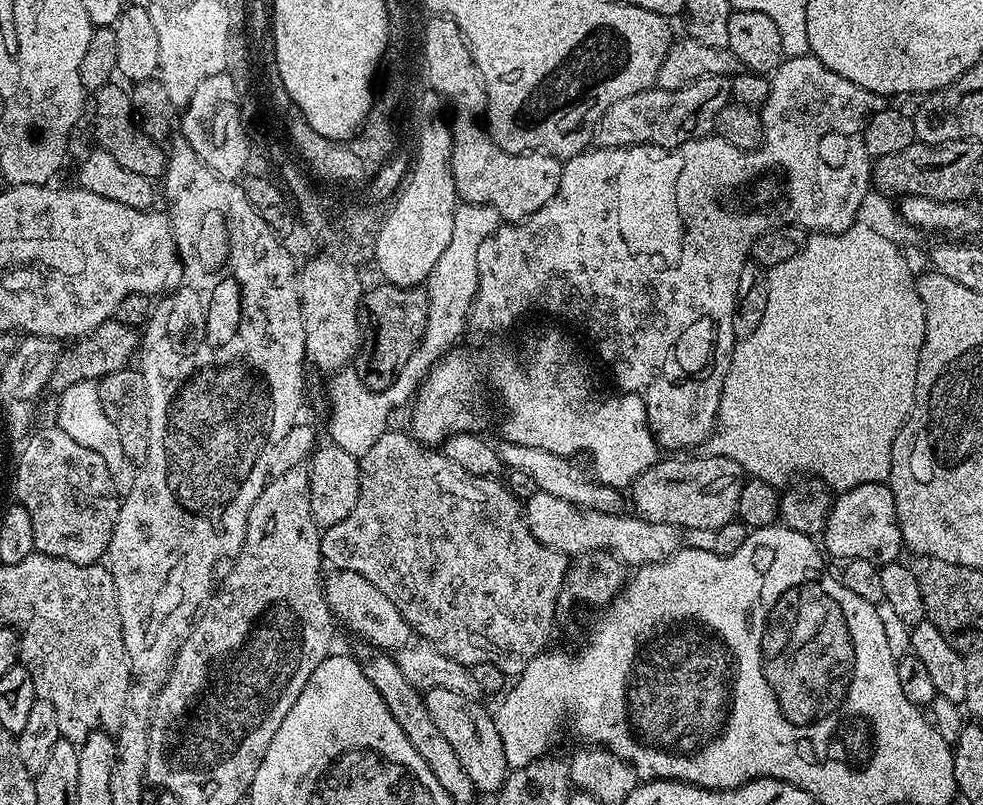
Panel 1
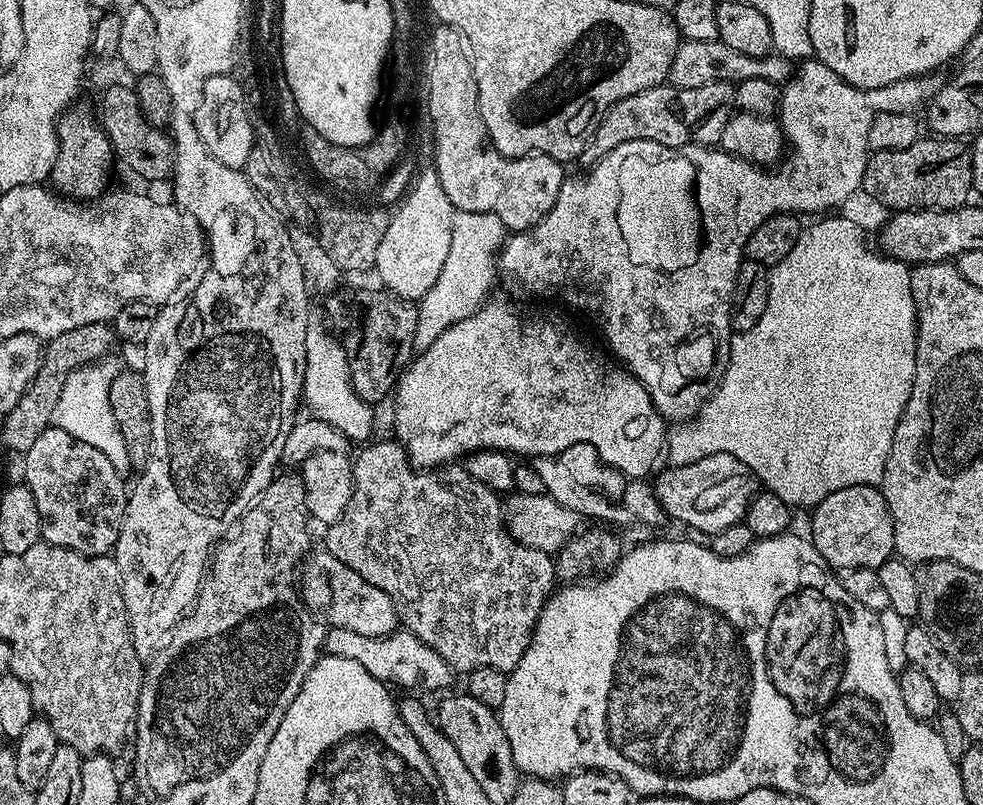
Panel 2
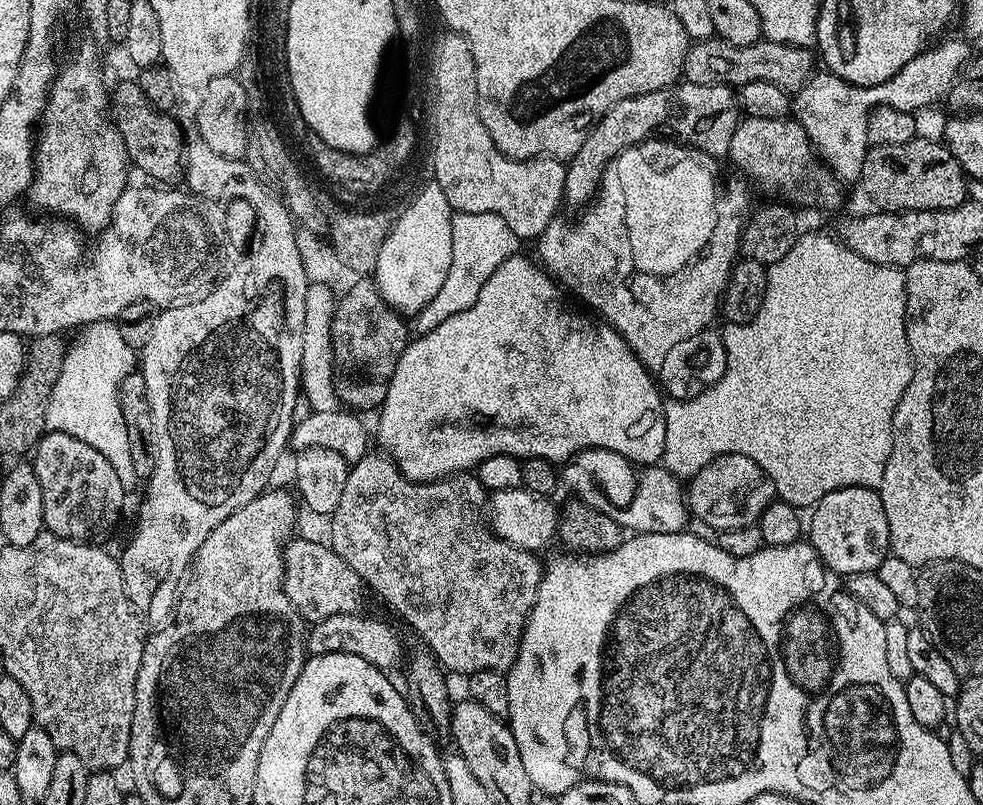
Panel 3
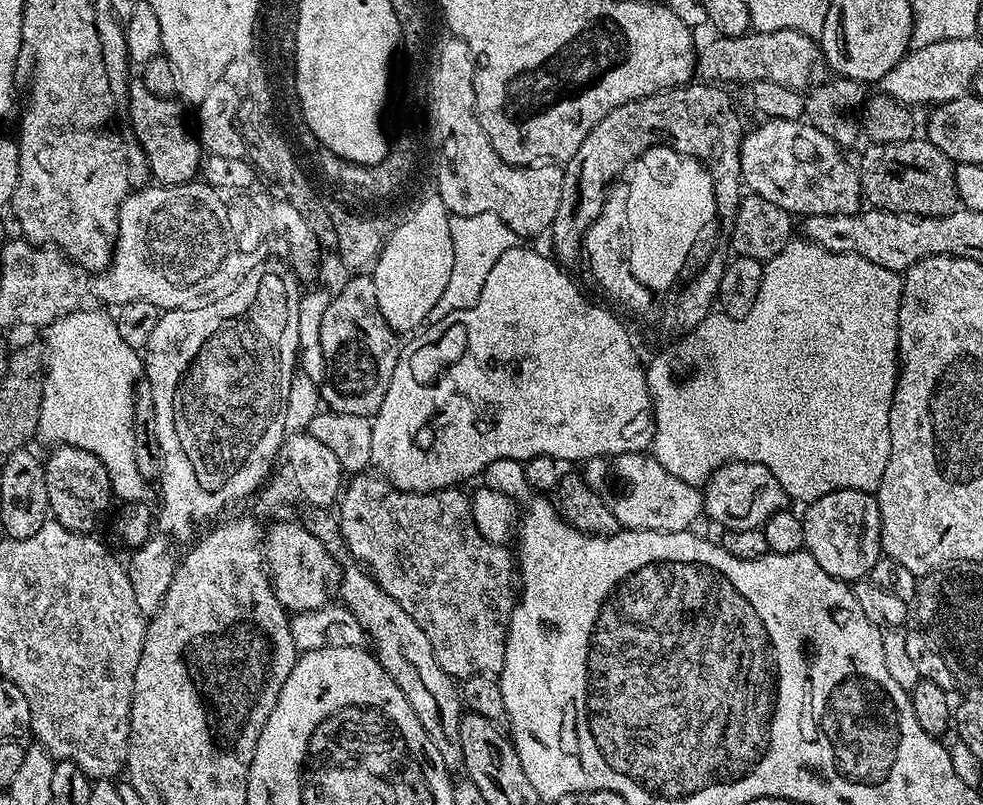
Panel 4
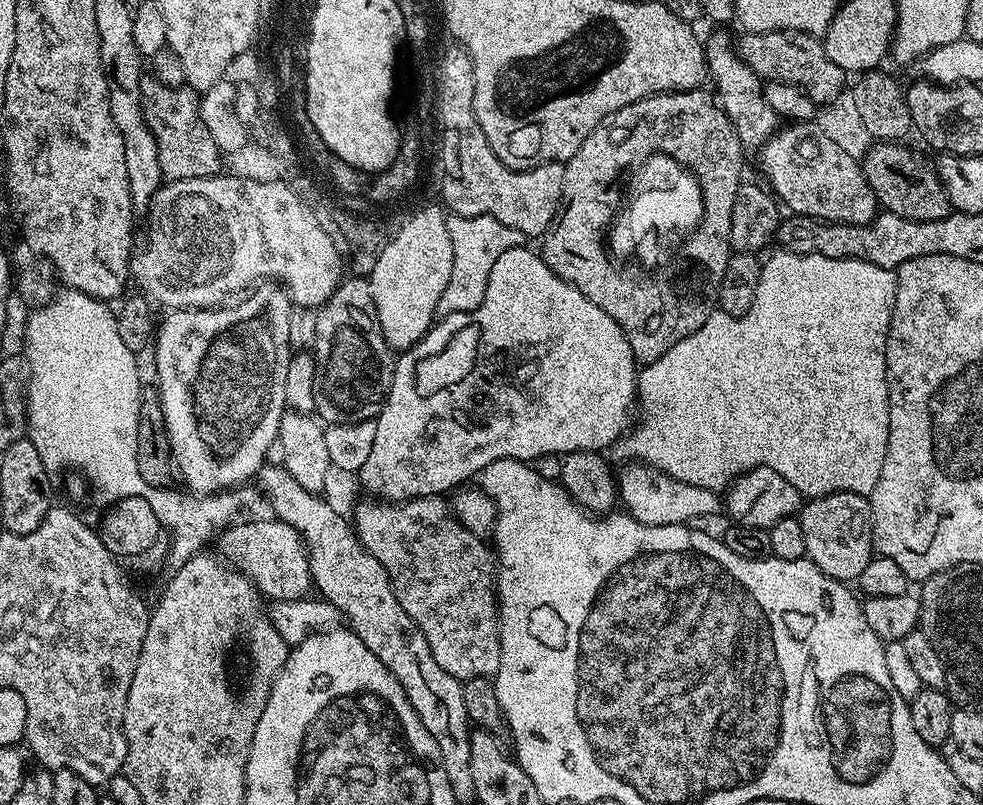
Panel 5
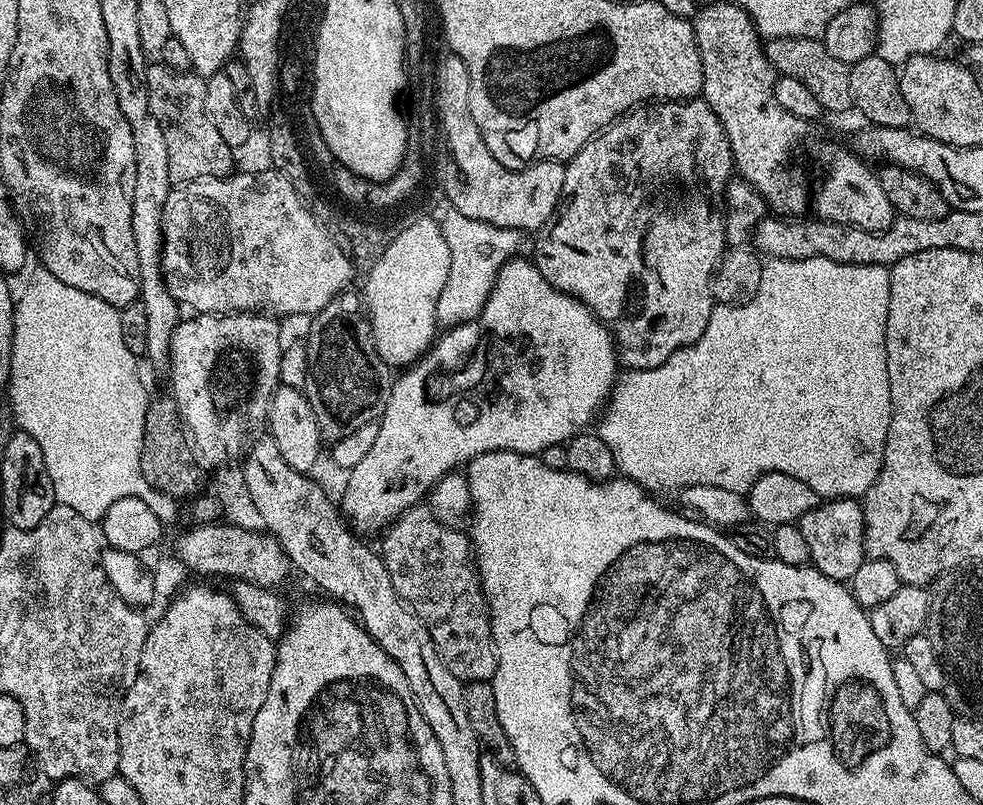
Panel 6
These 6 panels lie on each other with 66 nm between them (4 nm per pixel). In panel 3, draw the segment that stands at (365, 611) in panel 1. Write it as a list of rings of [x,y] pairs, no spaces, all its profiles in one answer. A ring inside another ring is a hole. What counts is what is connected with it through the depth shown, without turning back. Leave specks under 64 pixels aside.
[[[293,538],[284,546],[284,593],[305,622],[325,620],[334,614],[359,613],[366,585],[327,543]]]

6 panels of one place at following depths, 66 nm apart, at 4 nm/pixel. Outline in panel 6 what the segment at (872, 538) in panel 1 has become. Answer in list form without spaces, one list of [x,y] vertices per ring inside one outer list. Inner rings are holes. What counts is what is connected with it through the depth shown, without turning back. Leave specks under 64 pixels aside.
[[[828,498],[814,510],[802,514],[798,522],[810,546],[810,564],[826,578],[851,581],[858,566],[866,559],[864,551],[864,506],[856,498]]]

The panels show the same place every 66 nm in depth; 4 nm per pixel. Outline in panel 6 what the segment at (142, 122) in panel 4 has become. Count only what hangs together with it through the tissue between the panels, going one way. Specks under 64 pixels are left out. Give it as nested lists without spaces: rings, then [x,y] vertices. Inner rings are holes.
[[[162,62],[149,63],[144,69],[150,110],[166,134],[166,154],[170,154],[170,178],[176,184],[185,184],[198,178],[226,176],[233,171],[233,149],[214,130],[206,118],[205,77],[187,72],[175,72]]]

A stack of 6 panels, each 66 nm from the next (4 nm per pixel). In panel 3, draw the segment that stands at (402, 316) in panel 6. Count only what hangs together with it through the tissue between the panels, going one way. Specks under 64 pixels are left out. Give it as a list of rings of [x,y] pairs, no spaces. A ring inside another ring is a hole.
[[[428,182],[420,193],[416,192],[407,210],[404,220],[398,221],[395,234],[389,238],[388,244],[382,246],[374,283],[380,297],[395,312],[415,314],[424,309],[426,302],[430,302],[430,298],[442,290],[442,282],[446,282],[446,270],[450,270],[452,253],[452,247],[446,243],[446,238],[452,233],[450,219],[454,210],[446,194],[442,194],[435,182]]]

